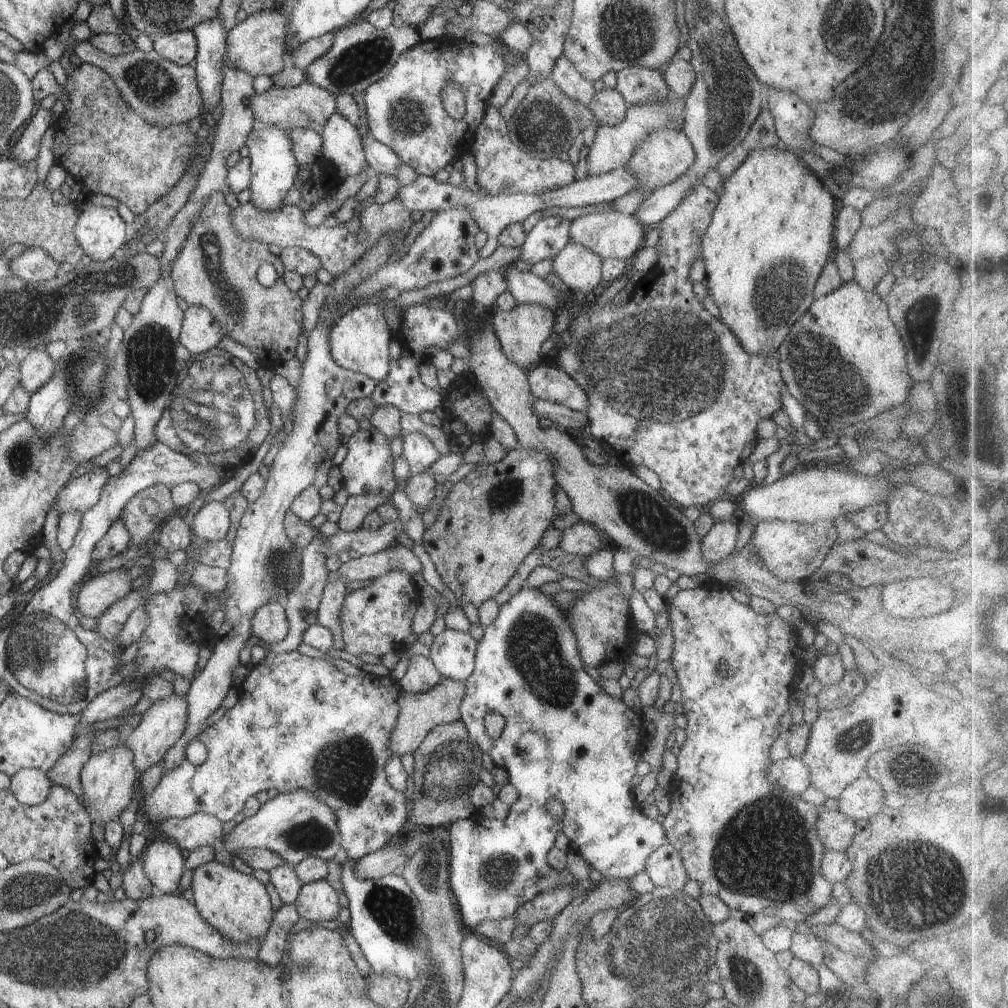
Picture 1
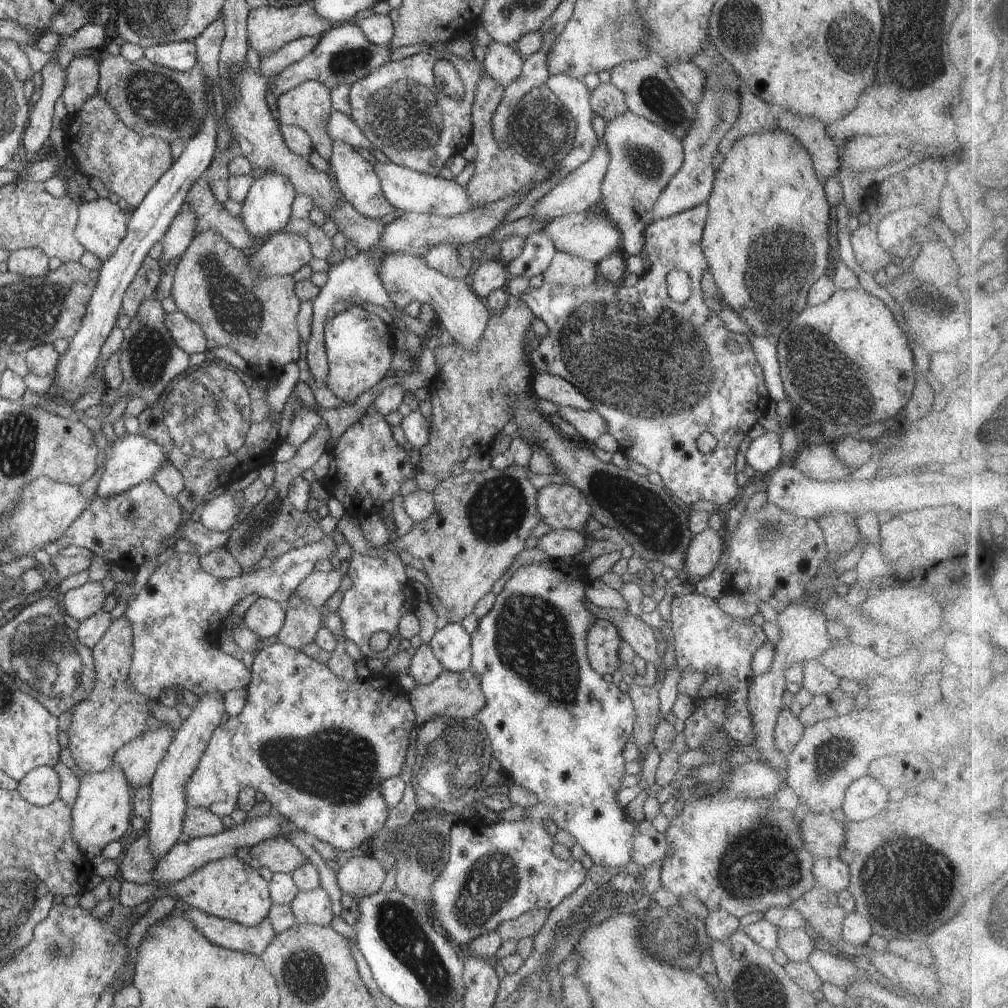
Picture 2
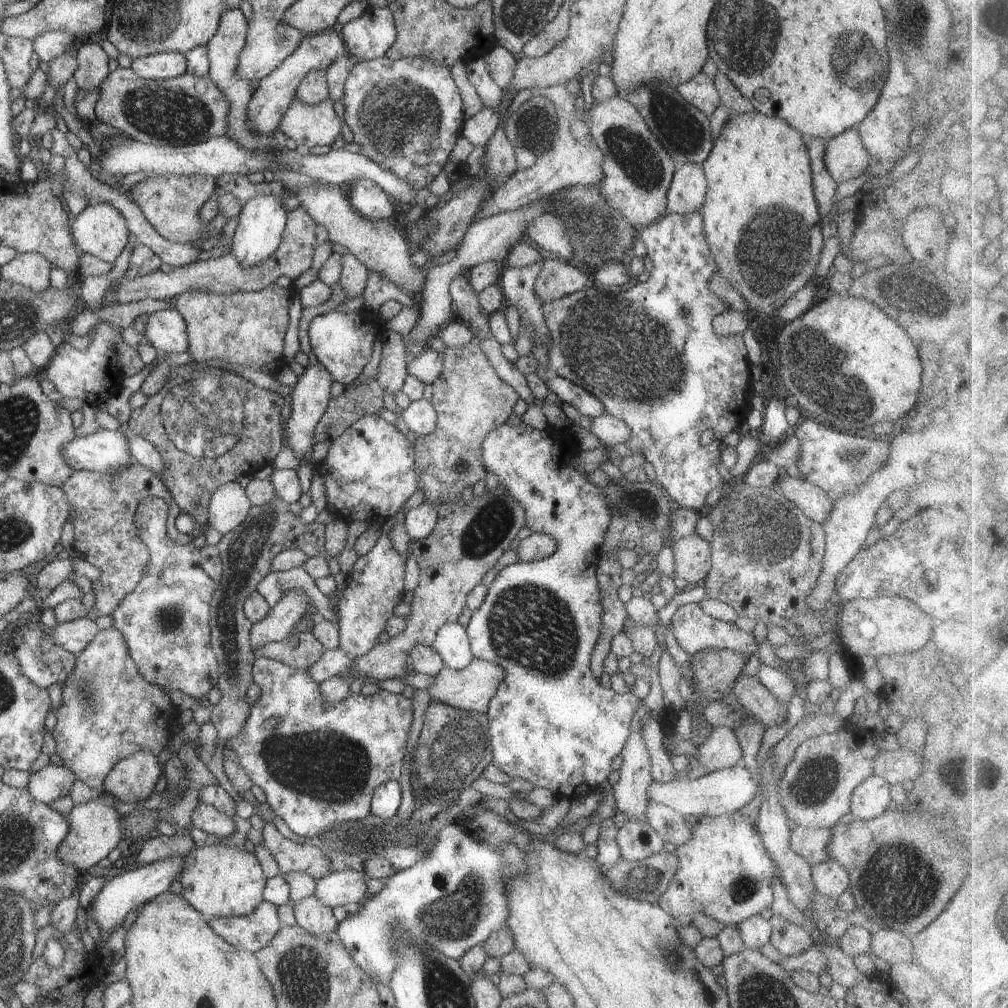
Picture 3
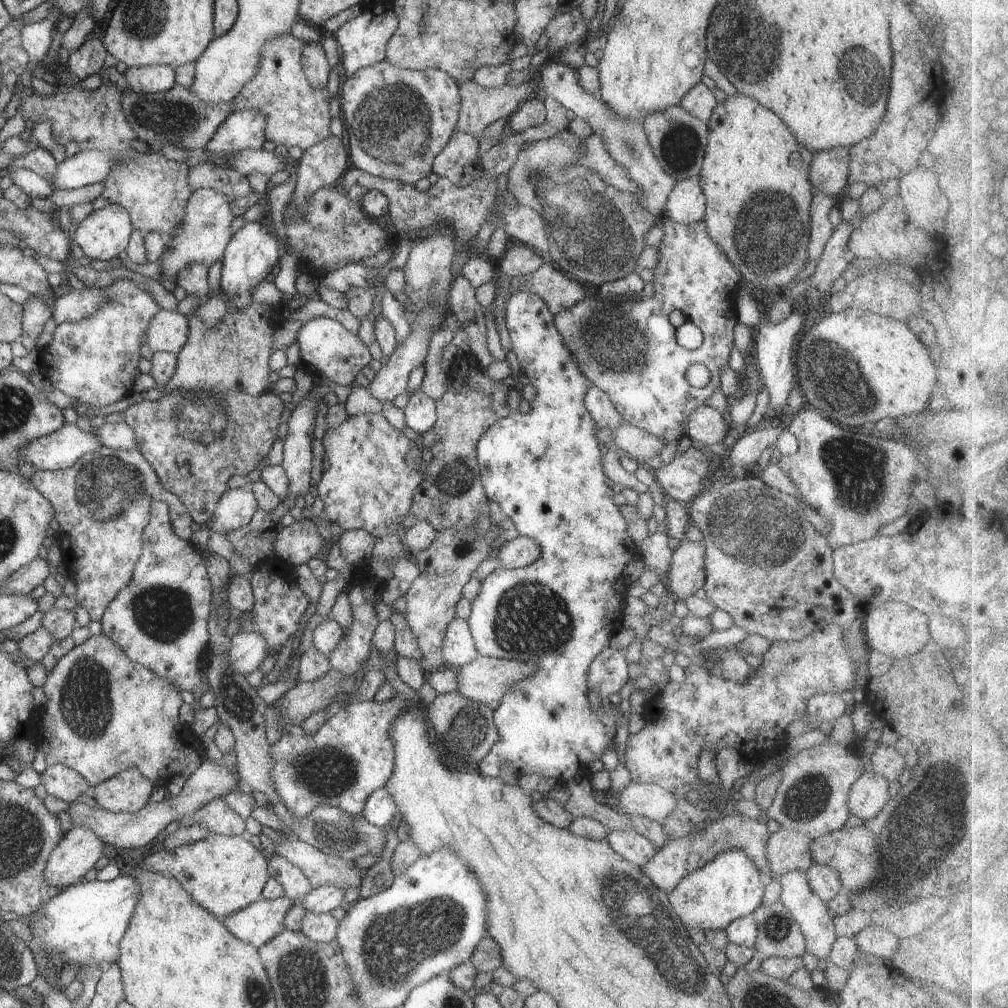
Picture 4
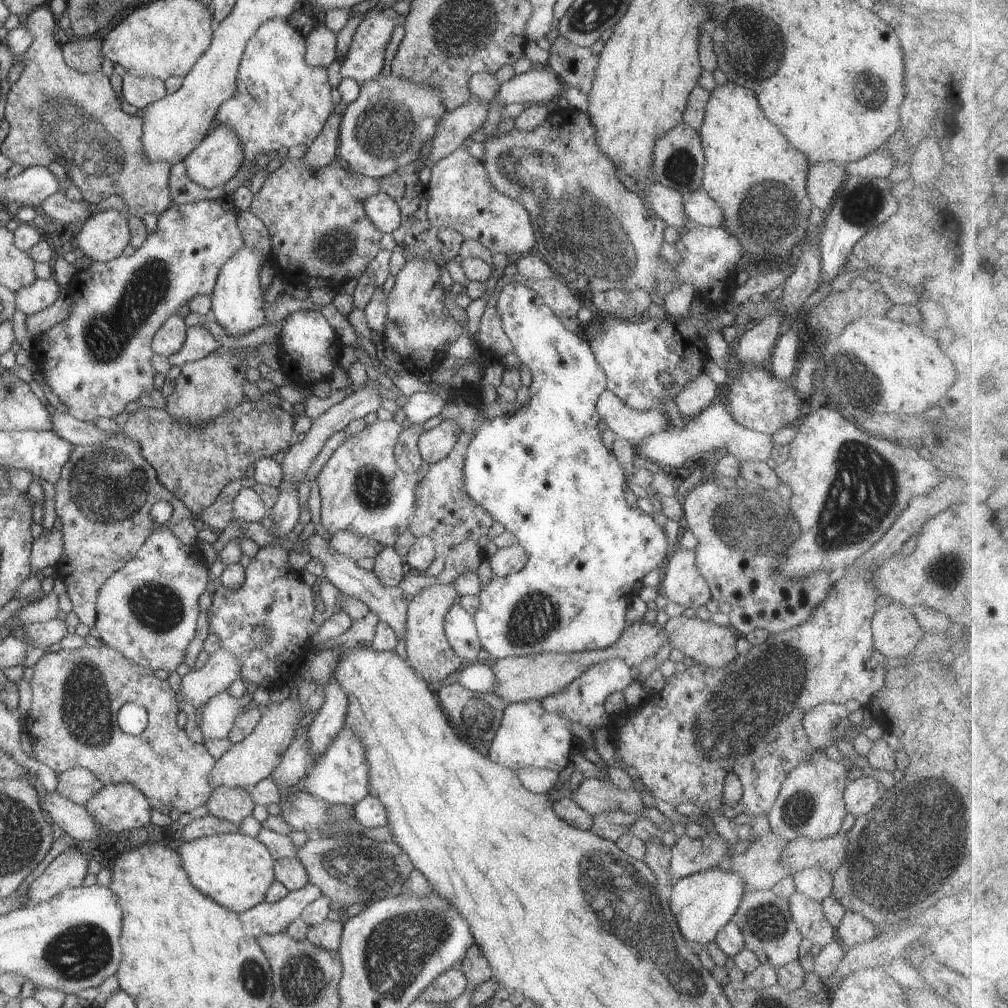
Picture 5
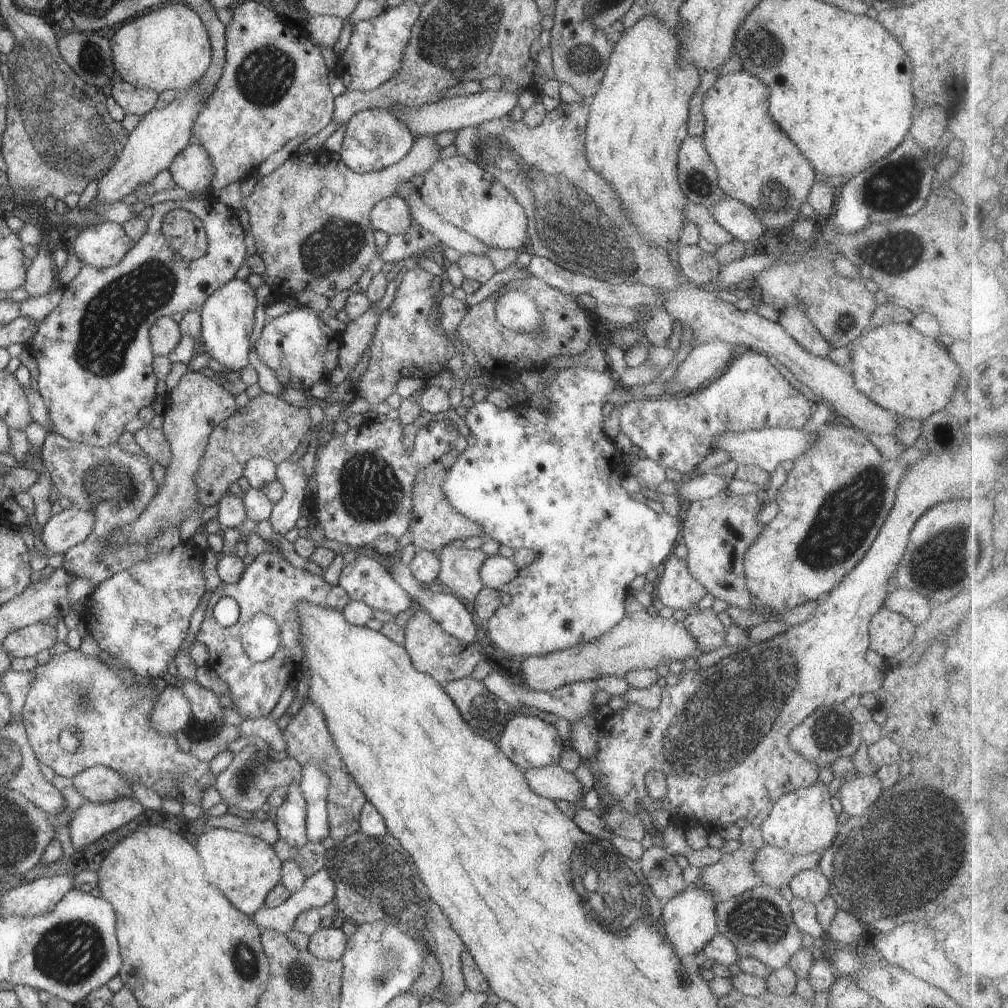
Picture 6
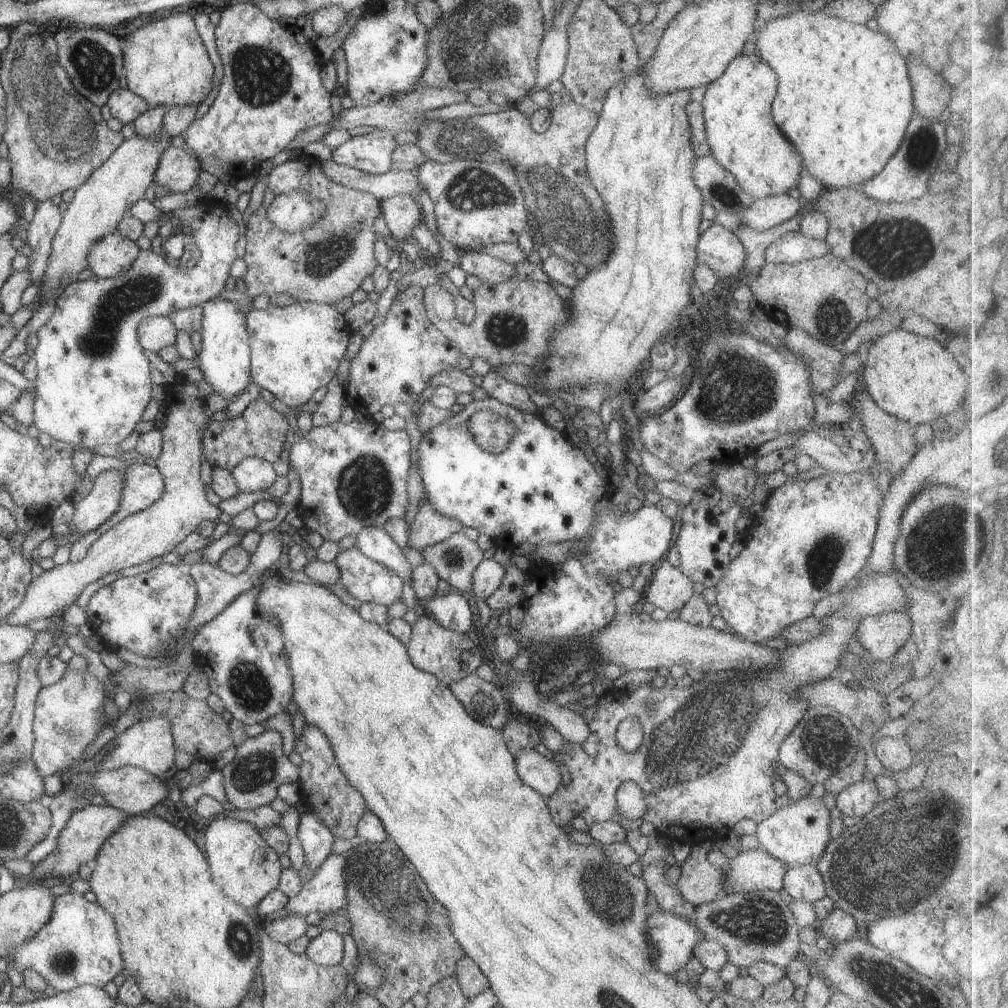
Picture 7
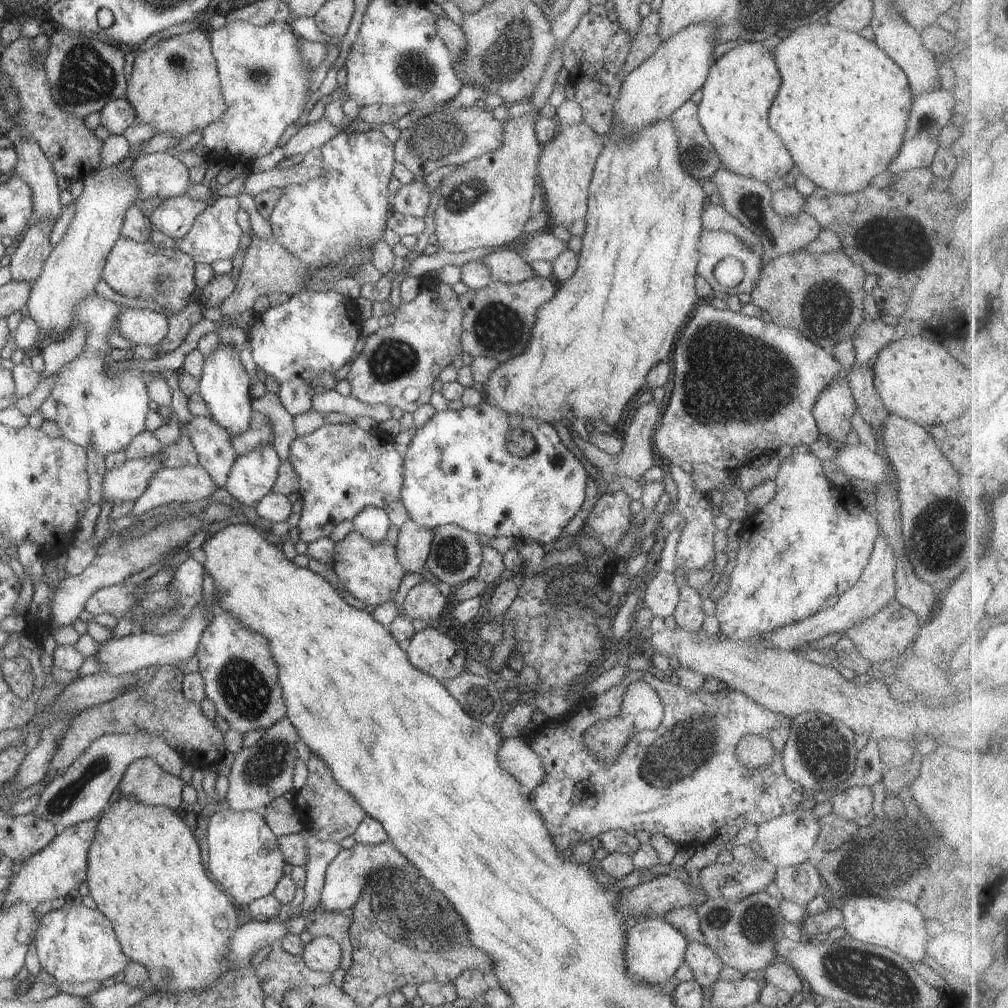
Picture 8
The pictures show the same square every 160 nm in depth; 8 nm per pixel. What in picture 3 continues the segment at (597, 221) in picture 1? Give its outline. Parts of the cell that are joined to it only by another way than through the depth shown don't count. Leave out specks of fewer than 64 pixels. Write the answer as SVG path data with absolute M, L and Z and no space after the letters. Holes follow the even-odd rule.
M548 212L537 218L525 230L530 241L534 242L538 248L548 250L558 259L569 261L573 258L571 240L567 235L565 226L559 218Z

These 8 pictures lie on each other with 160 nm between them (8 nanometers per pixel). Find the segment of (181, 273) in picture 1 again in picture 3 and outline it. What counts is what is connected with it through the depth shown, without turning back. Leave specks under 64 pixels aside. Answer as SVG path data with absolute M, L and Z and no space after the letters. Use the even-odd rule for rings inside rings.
M271 282L261 291L246 291L228 296L200 291L188 291L177 296L174 308L186 323L189 338L186 354L191 358L190 364L206 364L210 360L222 360L230 366L247 366L274 376L283 365L287 364L283 356L284 339L289 327L290 301L294 293L292 287L281 287Z

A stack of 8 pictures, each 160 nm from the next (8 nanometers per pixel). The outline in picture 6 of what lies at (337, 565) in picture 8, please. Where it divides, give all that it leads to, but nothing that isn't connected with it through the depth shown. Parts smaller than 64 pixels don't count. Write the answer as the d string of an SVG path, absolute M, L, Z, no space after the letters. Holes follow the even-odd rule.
M362 554L343 568L339 584L352 601L362 601L374 610L383 610L397 616L410 608L411 596L392 578L387 568L374 557Z

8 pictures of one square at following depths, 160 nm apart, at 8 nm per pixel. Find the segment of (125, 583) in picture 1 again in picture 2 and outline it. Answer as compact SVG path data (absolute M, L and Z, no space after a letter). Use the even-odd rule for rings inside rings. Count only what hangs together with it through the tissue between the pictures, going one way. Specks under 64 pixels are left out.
M89 581L66 592L62 598L62 608L68 616L83 621L102 610L106 597L101 582Z

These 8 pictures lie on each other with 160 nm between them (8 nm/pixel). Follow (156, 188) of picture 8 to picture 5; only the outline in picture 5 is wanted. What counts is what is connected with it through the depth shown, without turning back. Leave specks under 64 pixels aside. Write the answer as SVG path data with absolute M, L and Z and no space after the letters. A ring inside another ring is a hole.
M220 125L210 135L204 137L198 146L183 160L188 178L205 189L216 192L235 176L245 159L237 134L227 125Z

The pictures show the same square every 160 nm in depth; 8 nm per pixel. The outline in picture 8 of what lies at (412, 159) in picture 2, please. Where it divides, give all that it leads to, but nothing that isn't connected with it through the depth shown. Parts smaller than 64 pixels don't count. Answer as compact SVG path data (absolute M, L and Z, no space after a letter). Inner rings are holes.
M378 129L366 133L344 131L334 135L320 148L325 170L323 175L310 178L302 185L291 184L282 189L284 194L269 218L274 240L312 269L336 263L349 249L373 248L380 239L384 239L388 229L387 218L392 213L392 195L388 191L388 184L398 163L394 149L395 144Z

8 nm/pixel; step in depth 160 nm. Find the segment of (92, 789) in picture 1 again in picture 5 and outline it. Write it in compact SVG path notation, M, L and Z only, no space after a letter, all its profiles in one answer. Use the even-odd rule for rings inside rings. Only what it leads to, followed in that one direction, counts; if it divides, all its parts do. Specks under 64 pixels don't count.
M66 849L60 853L45 872L30 884L26 906L49 901L64 889L80 887L86 878L88 864L88 859L81 852Z

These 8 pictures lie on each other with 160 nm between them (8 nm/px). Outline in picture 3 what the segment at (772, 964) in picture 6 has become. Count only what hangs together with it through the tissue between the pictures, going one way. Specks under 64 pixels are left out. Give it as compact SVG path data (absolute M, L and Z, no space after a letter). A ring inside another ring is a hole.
M780 915L771 920L771 938L769 942L784 957L796 956L805 953L813 946L811 934L803 927Z

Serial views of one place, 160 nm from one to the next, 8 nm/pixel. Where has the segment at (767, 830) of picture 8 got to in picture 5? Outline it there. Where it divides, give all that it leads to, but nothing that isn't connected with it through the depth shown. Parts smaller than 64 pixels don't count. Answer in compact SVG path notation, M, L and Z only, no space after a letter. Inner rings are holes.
M816 751L810 760L791 770L782 783L774 806L767 814L771 831L788 843L800 837L819 841L836 835L847 815L843 794L849 779L841 761L833 761L823 751Z

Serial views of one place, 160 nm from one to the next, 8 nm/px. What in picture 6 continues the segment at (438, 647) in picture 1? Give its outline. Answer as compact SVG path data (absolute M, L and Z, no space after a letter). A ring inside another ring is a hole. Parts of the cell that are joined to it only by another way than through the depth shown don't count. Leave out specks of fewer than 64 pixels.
M400 559L393 562L389 573L446 633L466 644L476 640L476 626L472 616L457 596L444 589L434 593L429 588L424 588L418 584L410 567Z

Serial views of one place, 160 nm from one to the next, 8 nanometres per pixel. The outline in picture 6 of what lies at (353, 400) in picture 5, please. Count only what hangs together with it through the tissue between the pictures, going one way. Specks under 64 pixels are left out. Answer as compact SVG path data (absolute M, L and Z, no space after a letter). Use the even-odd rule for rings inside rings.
M290 458L276 465L276 476L283 486L283 497L273 504L270 522L274 535L290 532L298 518L300 510L305 506L305 488L307 485L306 475L298 465L296 458Z

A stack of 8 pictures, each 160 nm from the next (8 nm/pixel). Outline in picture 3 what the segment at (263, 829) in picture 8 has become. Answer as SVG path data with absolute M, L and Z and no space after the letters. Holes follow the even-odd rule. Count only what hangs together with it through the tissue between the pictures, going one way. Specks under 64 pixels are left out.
M216 844L196 848L185 860L179 876L182 896L205 918L239 917L250 914L264 901L267 878L256 855L245 847Z

